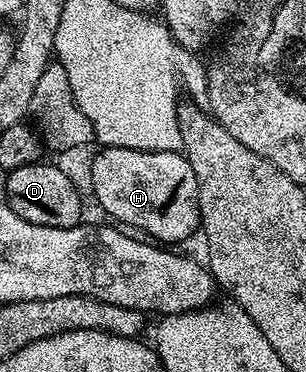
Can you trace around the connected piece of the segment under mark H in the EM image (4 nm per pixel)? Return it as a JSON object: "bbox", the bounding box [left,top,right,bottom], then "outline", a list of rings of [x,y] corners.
{"bbox":[90,147,202,246],"outline":[[[108,147],[98,151],[102,152],[96,153],[90,164],[90,184],[94,187],[94,196],[98,199],[99,206],[111,216],[111,221],[139,233],[147,232],[151,241],[162,246],[178,246],[181,240],[186,240],[194,231],[199,231],[202,215],[198,209],[196,174],[192,174],[192,166],[181,151],[149,152]]]}

